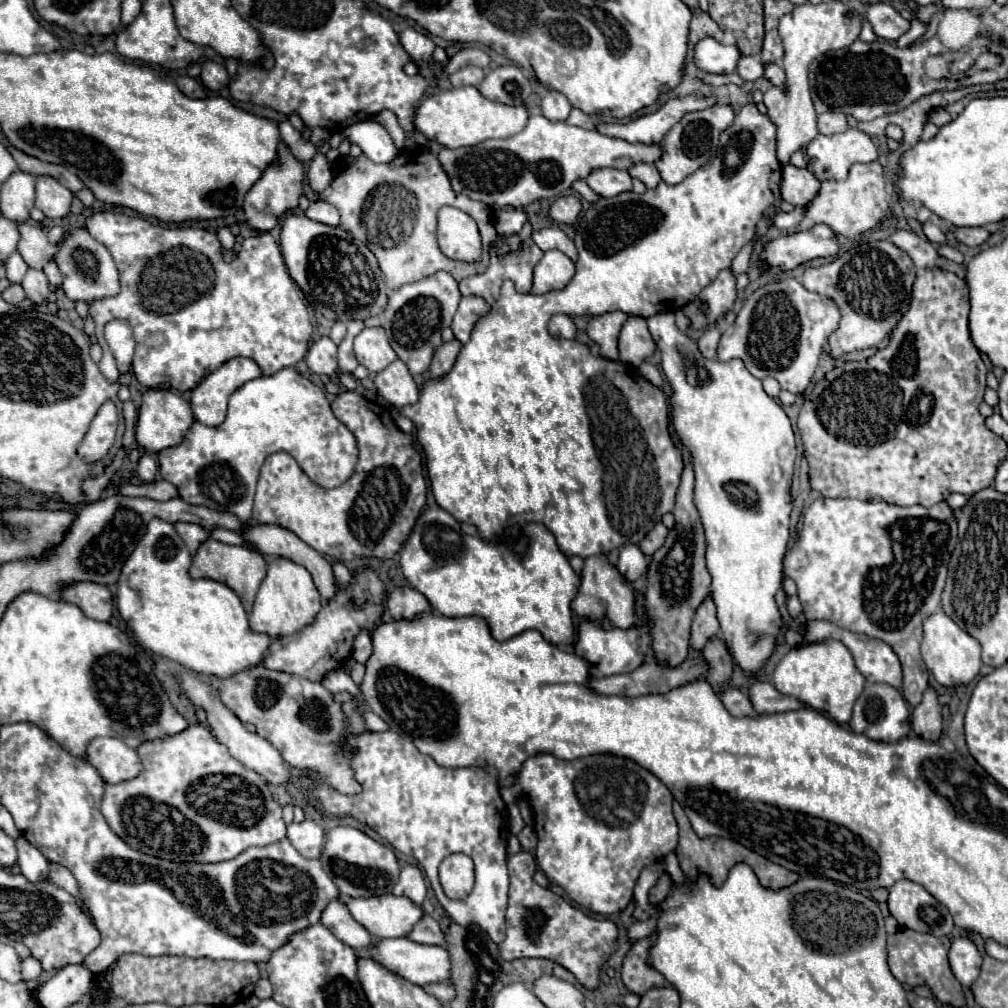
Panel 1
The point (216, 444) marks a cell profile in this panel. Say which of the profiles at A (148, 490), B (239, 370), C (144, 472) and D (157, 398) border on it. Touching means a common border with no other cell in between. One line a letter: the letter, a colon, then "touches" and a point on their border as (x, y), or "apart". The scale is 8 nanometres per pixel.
A: touches (170, 483)
B: touches (227, 404)
C: touches (158, 465)
D: touches (179, 441)

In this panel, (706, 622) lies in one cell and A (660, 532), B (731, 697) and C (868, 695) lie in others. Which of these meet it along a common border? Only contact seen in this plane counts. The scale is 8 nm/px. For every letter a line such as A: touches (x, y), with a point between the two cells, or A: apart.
A: apart
B: apart
C: apart

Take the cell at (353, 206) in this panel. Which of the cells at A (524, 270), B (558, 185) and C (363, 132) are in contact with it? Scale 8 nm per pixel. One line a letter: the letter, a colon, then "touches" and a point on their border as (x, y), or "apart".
A: touches (487, 263)
B: touches (452, 186)
C: touches (380, 163)

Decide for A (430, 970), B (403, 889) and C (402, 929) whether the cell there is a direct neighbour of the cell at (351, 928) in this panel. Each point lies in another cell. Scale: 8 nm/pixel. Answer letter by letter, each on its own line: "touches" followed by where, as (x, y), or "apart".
A: touches (370, 947)
B: apart
C: touches (358, 921)

